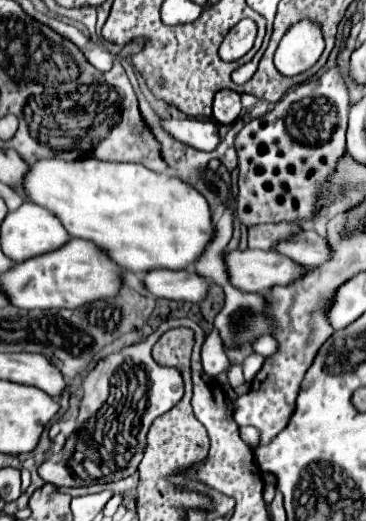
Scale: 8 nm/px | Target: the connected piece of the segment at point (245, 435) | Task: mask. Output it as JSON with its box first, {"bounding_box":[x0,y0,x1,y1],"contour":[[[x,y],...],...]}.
{"bounding_box":[240,427,260,447],"contour":[[[240,427],[240,437],[242,437],[250,447],[256,447],[260,433],[258,433],[256,427]]]}

